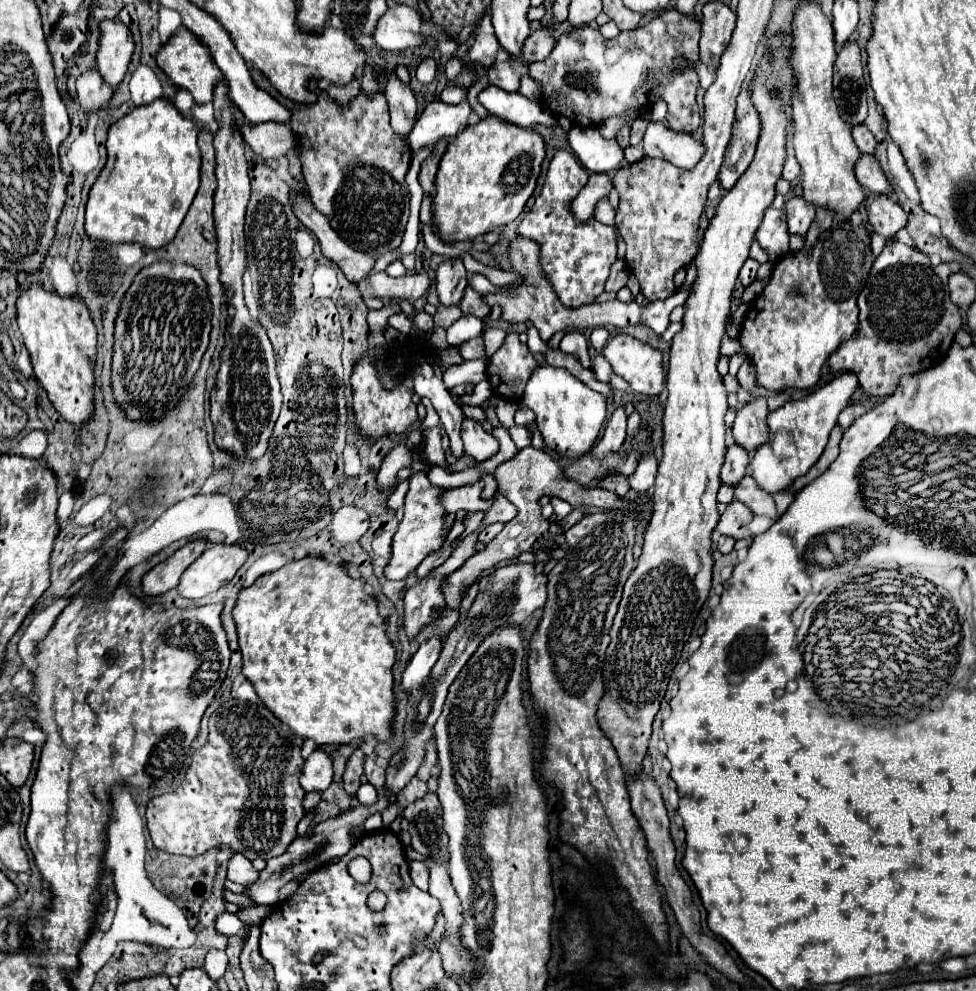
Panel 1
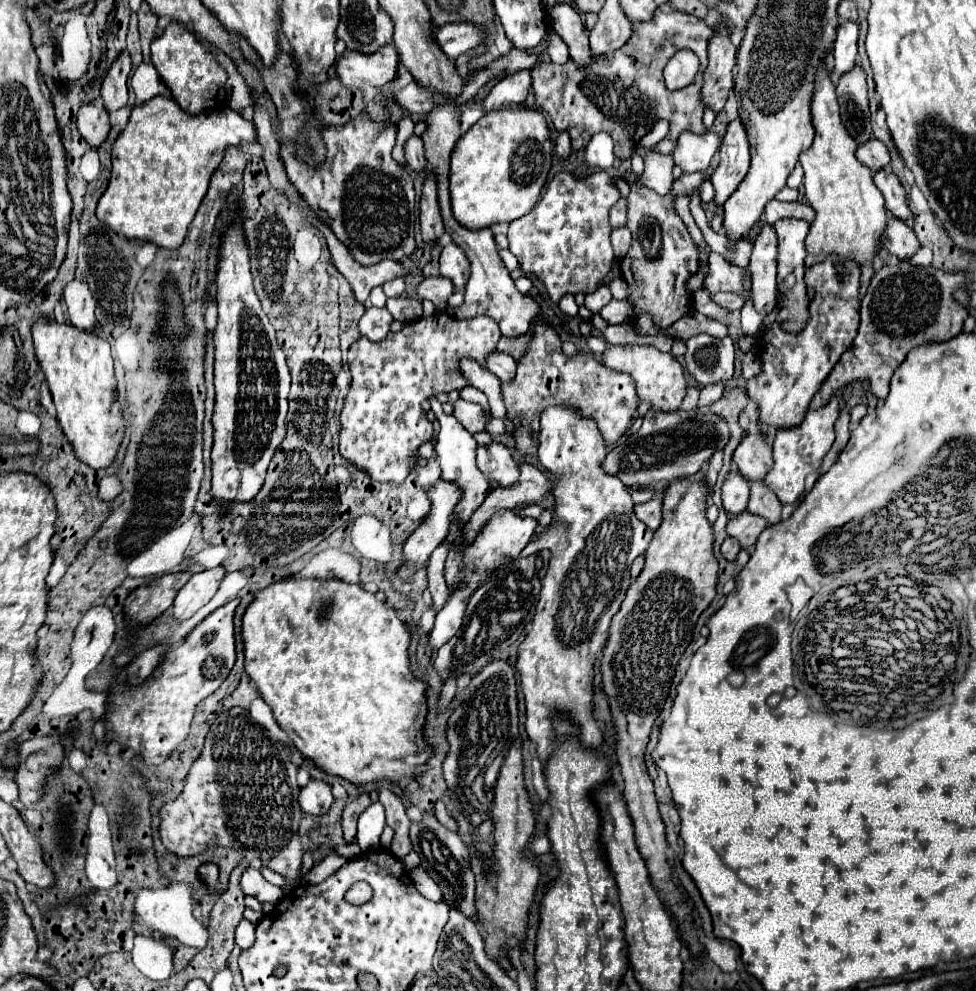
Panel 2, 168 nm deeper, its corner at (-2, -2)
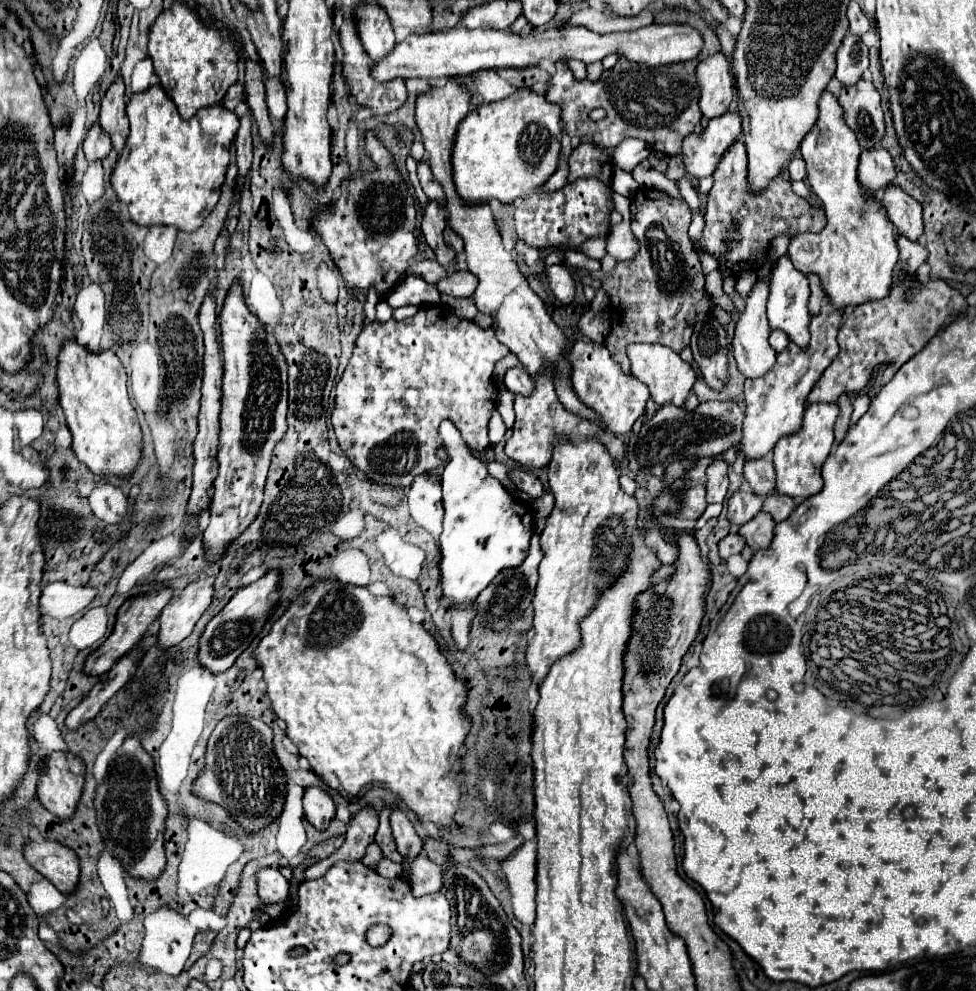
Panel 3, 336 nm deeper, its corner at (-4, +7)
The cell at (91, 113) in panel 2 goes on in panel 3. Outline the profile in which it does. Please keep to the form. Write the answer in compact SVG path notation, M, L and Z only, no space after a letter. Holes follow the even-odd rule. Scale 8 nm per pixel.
M94 124L84 140L84 156L88 162L98 162L104 160L112 150L112 142L108 138L108 134L102 132L102 128L98 124Z

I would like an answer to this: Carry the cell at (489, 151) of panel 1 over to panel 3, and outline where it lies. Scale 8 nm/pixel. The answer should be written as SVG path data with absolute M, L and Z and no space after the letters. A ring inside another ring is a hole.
M518 88L508 98L482 104L458 126L454 144L454 182L466 202L488 202L496 198L504 204L540 188L558 168L562 120L560 110L546 96L528 88Z

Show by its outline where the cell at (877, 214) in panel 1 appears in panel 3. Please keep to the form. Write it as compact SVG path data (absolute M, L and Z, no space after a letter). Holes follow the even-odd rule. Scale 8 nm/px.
M898 238L898 250L900 250L900 268L906 274L916 274L916 270L926 262L928 258L928 250L918 244L918 242L910 242L906 238Z

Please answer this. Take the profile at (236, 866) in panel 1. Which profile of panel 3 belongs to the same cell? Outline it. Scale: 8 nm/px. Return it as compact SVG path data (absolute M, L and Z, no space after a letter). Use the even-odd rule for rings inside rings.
M262 868L258 872L258 890L260 900L266 904L286 902L290 896L290 884L278 868Z

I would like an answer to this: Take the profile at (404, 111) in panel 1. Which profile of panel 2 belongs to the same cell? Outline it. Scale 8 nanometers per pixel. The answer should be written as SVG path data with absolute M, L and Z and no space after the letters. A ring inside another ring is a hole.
M412 135L412 137L404 143L404 157L406 157L406 163L408 163L414 171L424 171L424 169L426 169L424 141L422 141L418 135Z

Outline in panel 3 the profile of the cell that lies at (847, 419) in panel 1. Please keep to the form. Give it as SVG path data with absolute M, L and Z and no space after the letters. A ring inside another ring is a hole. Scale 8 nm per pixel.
M858 396L856 400L854 400L854 412L852 412L852 424L868 410L868 406L870 406L870 398L868 396Z

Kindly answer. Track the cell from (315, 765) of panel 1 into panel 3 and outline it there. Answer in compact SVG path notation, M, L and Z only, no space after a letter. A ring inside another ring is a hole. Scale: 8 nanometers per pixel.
M306 788L304 792L304 816L318 830L326 830L336 814L332 798L322 788Z

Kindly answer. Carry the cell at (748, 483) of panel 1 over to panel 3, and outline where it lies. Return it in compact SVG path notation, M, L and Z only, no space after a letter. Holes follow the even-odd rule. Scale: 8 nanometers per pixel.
M774 492L774 494L764 498L764 508L762 510L768 512L774 518L774 522L782 522L784 518L788 518L792 514L794 508L796 508L796 504L794 504L792 498Z

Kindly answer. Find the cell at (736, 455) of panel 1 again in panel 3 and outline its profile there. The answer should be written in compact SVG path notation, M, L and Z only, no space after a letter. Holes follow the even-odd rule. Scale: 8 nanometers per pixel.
M738 490L732 494L732 498L728 500L728 520L734 526L742 526L746 522L750 522L750 518L754 518L760 510L762 510L762 496L756 496L750 490Z

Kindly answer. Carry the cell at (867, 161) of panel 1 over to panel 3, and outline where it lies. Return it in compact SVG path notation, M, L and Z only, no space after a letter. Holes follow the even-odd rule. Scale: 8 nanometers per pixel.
M890 186L882 196L882 206L896 228L896 236L906 236L912 242L922 236L922 206L914 198L898 186Z

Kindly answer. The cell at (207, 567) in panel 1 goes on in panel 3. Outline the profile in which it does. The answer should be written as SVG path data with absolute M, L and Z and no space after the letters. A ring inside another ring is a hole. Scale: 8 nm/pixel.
M200 576L192 584L188 584L182 592L176 592L172 600L164 606L160 614L160 632L156 646L160 650L168 650L180 644L186 636L192 634L194 624L200 620L204 610L212 602L214 578Z

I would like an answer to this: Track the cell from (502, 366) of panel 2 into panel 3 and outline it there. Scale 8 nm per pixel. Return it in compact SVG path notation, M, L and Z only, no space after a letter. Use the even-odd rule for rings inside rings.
M520 368L508 370L508 372L506 372L506 378L504 378L504 384L506 384L506 388L508 388L510 392L522 394L522 396L532 394L532 390L534 390L532 378L530 378L524 370L520 370Z

